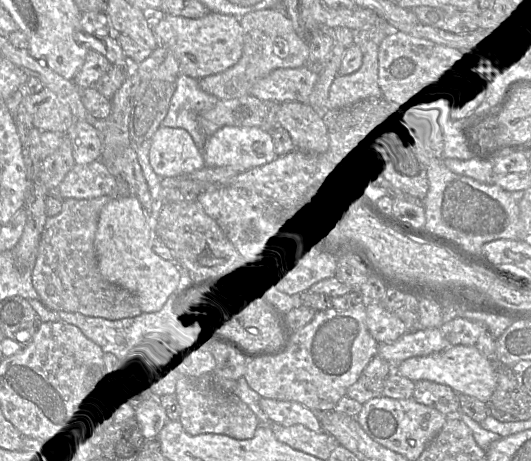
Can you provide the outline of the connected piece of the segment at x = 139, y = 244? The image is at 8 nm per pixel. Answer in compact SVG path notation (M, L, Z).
M134 195L112 198L102 208L94 241L99 272L107 281L132 292L137 297L143 313L160 311L174 293L180 298L190 281L188 274L180 269L178 263L163 259L154 252L153 239L151 218Z

